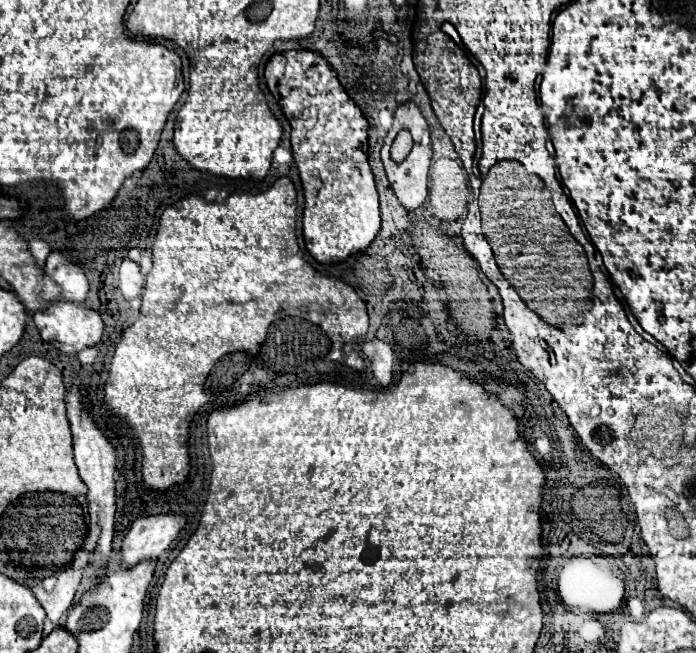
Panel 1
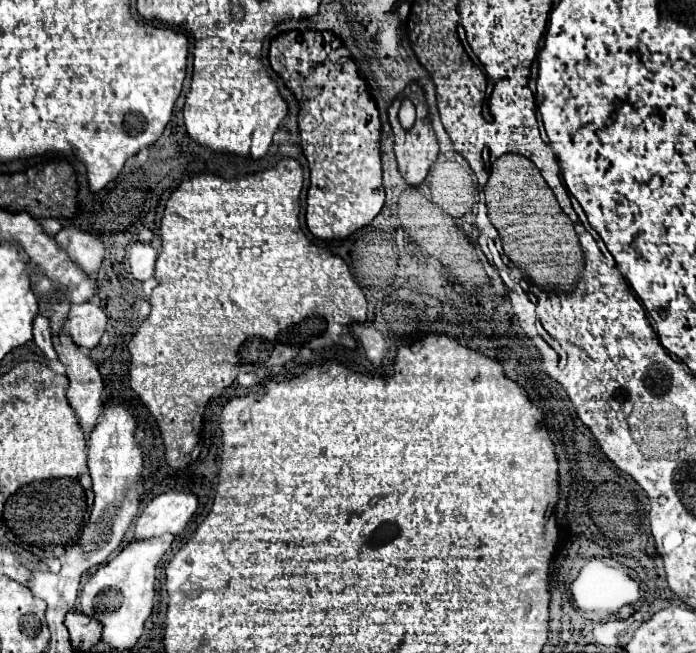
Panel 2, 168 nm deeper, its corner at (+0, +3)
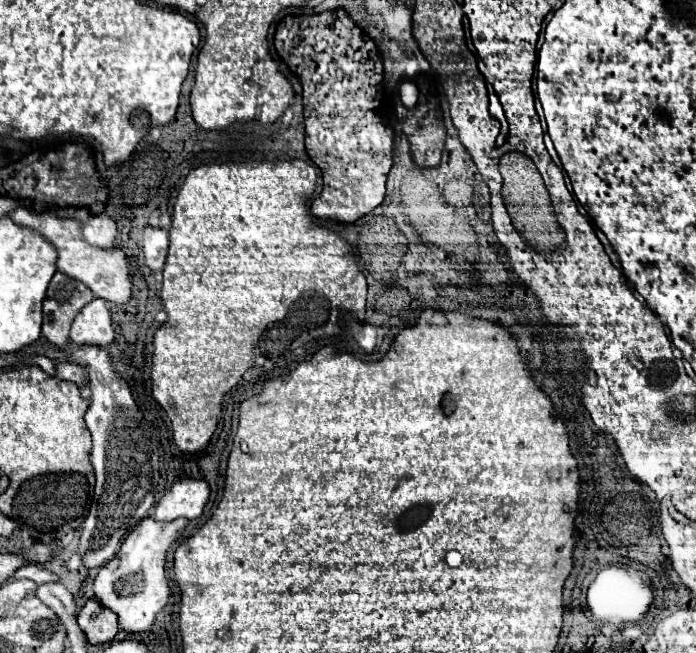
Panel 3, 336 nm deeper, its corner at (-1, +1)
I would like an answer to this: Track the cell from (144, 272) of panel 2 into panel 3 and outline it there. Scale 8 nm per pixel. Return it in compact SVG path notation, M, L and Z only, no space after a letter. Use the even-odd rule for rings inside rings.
M145 227L145 233L143 233L143 255L145 255L145 265L153 273L163 269L165 257L167 257L167 247L169 247L167 231Z

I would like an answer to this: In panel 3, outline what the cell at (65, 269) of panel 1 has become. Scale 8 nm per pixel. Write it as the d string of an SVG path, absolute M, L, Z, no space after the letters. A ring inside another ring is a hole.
M91 215L81 227L83 239L101 249L111 249L117 241L117 227L109 215Z

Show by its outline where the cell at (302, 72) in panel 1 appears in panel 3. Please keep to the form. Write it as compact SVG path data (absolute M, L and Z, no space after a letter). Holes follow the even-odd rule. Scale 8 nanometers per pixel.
M337 9L315 17L285 17L275 33L275 49L291 73L299 75L303 85L305 147L323 177L323 193L313 201L311 213L325 221L355 223L383 203L385 177L393 163L393 129L381 115L383 63L377 47L359 27L355 27L345 11Z

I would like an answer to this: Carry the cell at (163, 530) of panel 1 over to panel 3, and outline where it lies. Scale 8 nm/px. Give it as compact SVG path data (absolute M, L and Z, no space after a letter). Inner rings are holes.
M183 479L175 483L155 505L151 517L161 523L171 523L173 519L197 519L209 499L209 485L199 479Z

